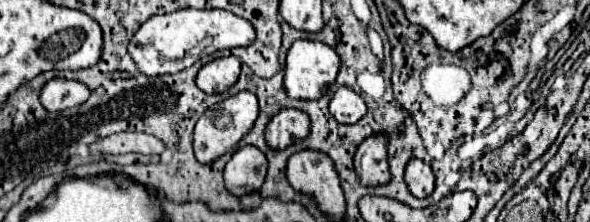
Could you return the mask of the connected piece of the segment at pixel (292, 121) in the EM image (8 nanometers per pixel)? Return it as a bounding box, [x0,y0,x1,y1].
[266,110,310,150]

